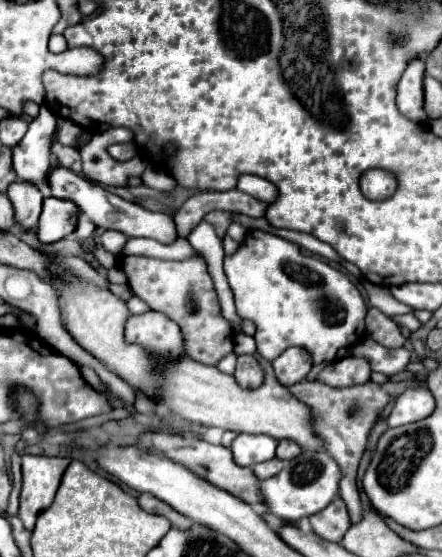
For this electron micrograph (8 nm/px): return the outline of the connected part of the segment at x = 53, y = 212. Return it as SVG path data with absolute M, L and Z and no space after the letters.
M46 197L38 221L38 241L40 243L56 243L62 237L70 235L78 221L78 207L70 201Z

